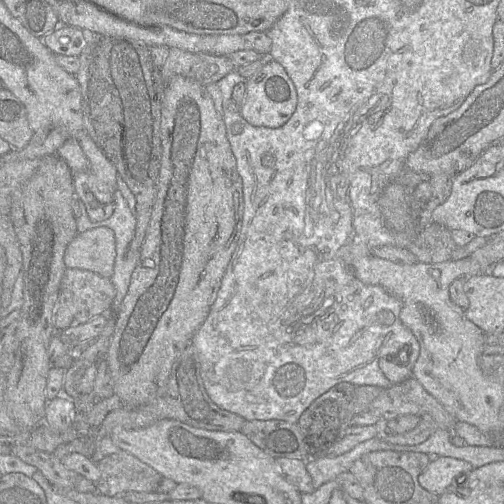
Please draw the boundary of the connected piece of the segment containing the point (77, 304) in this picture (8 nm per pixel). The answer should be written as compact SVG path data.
M66 268L60 288L70 290L73 296L71 326L84 324L98 315L107 315L116 294L110 278L81 269Z

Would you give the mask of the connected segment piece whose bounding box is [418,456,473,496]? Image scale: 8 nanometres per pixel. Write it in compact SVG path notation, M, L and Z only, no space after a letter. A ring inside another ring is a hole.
M439 456L430 461L418 476L418 481L425 490L440 496L453 482L458 483L472 469L472 465L464 460Z

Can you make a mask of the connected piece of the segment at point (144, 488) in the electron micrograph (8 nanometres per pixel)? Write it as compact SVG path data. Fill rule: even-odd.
M119 451L97 462L100 478L95 483L101 495L114 497L126 492L157 492L162 476L126 451Z

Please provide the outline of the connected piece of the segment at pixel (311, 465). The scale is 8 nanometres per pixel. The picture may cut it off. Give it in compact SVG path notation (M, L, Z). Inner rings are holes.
M379 436L361 442L350 451L339 455L327 454L311 457L306 460L306 469L310 474L315 489L321 485L334 480L340 473L349 471L353 463L366 453L391 449L391 445L414 447L408 444L391 444Z

